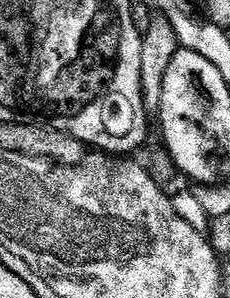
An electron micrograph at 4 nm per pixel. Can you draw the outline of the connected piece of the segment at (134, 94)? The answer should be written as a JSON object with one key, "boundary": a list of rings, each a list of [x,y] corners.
{"boundary":[[[126,22],[124,48],[116,48],[116,64],[110,64],[112,84],[108,94],[102,98],[97,111],[89,121],[90,128],[81,123],[71,125],[65,130],[83,146],[101,150],[106,154],[134,154],[134,151],[146,140],[146,119],[148,113],[142,104],[142,87],[140,86],[140,50],[143,33],[136,22]]]}

